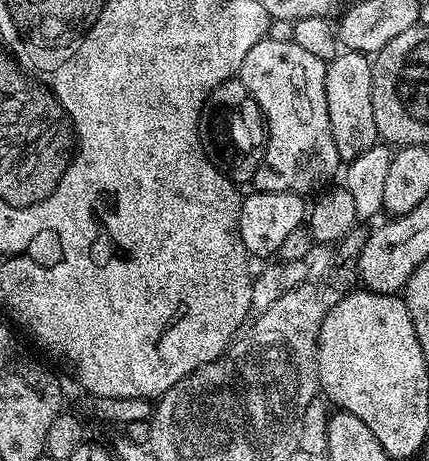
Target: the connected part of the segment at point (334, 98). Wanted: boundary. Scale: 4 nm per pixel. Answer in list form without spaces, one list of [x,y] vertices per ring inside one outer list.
[[[340,51],[336,60],[327,64],[325,98],[329,106],[329,126],[333,130],[333,146],[337,146],[340,161],[350,162],[369,151],[380,139],[373,118],[373,64],[364,53]]]

